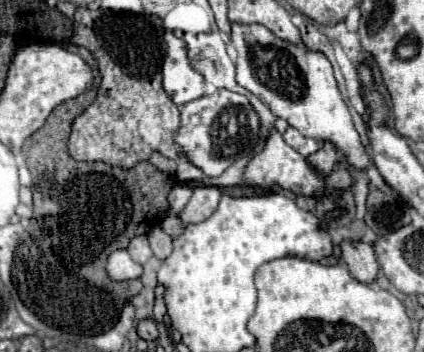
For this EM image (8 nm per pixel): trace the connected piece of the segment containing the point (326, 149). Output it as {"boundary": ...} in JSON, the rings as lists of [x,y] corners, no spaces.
{"boundary":[[[325,142],[325,144],[321,146],[321,150],[317,150],[317,154],[311,154],[307,160],[311,162],[311,166],[313,166],[319,174],[327,176],[327,174],[333,170],[333,166],[337,164],[337,148],[335,148],[331,142]]]}

